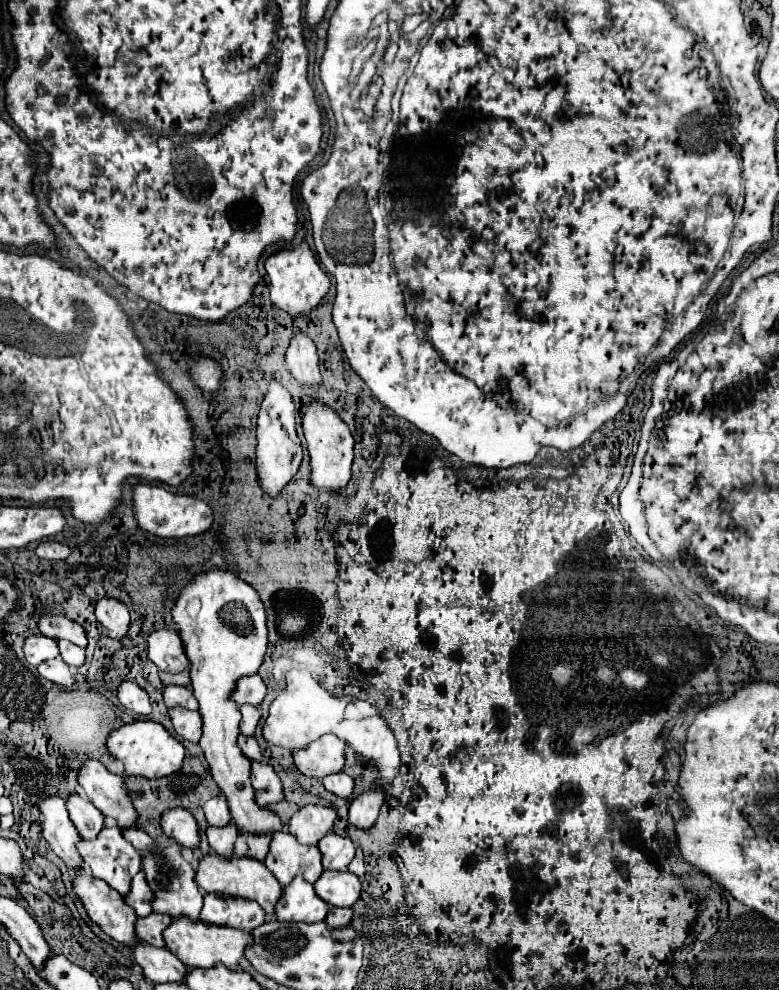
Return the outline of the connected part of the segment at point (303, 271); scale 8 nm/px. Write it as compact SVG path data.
M306 243L294 249L282 249L266 259L266 271L270 277L270 299L272 303L286 311L292 317L306 317L310 315L320 301L326 297L330 289L330 277L320 269L318 261L314 259L310 247Z

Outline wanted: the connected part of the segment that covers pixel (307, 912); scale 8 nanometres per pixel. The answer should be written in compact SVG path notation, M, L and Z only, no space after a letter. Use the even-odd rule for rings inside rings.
M296 877L290 885L282 889L282 897L276 903L274 913L280 921L316 923L324 921L328 905L314 893L314 887L308 881Z

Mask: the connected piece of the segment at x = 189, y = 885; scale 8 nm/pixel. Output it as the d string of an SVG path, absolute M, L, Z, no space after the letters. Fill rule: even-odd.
M174 841L166 847L156 845L156 853L142 855L142 871L146 875L148 885L152 887L154 893L152 909L156 913L166 913L170 917L188 915L190 919L196 919L200 917L200 909L202 909L202 893L194 881L192 865L182 857L182 849L184 847L176 845Z

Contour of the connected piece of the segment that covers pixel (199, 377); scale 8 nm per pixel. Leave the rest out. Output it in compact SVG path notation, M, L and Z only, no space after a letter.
M200 357L192 365L192 373L190 375L206 391L218 391L220 383L222 383L222 371L220 371L218 363L212 361L212 359L208 359L208 357Z

